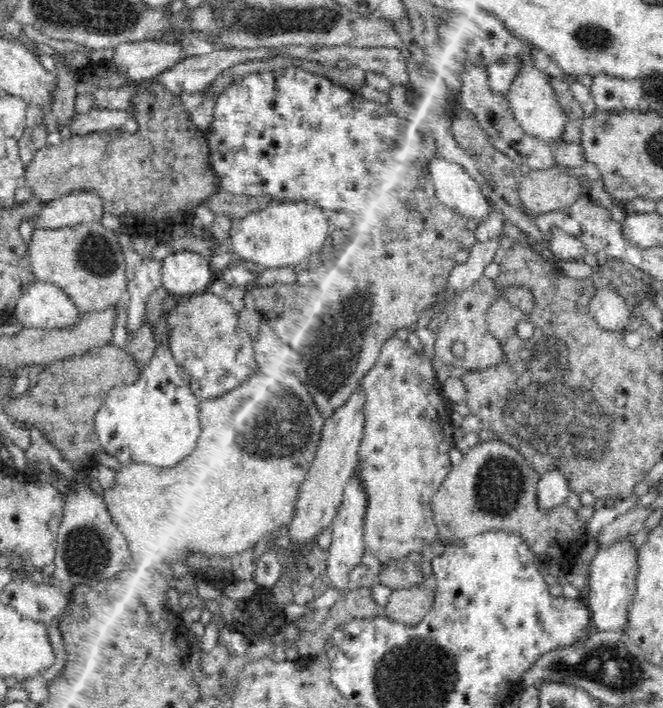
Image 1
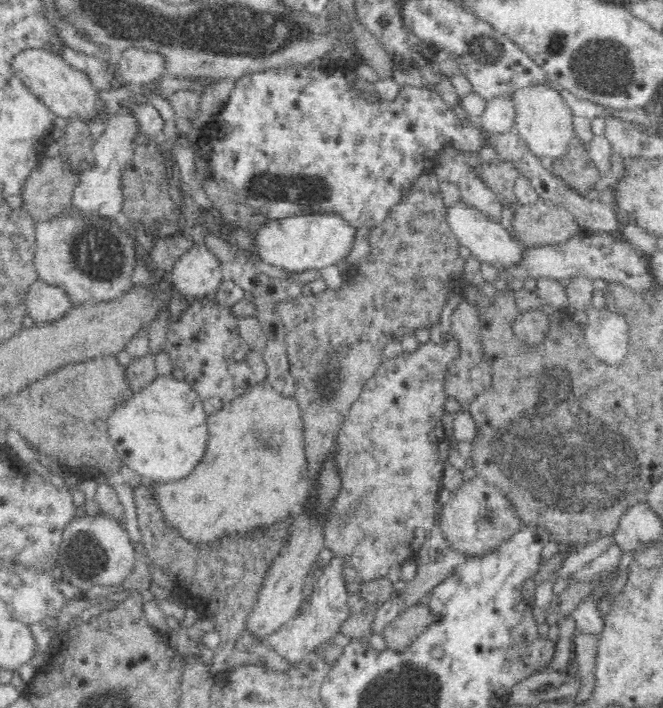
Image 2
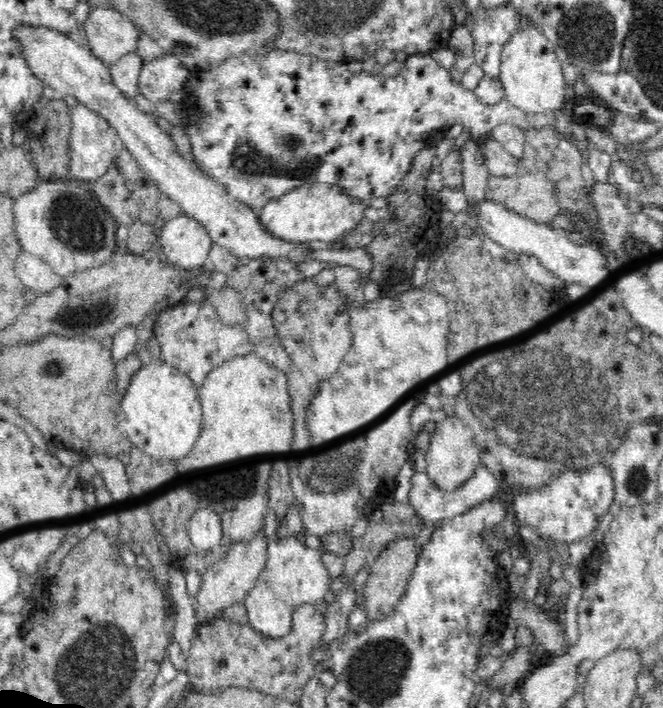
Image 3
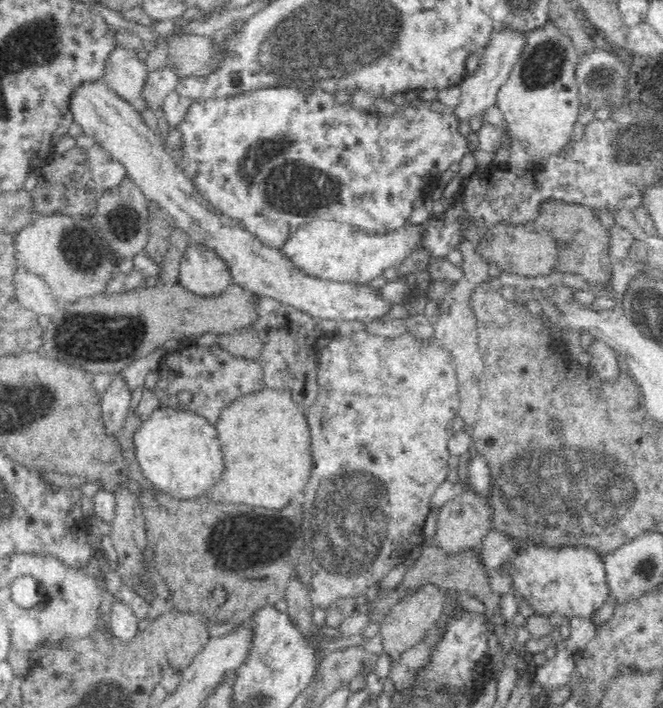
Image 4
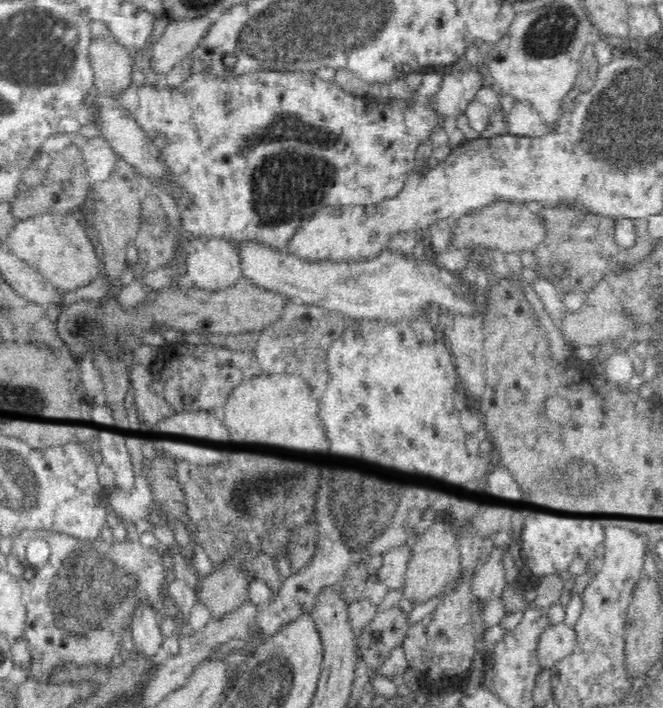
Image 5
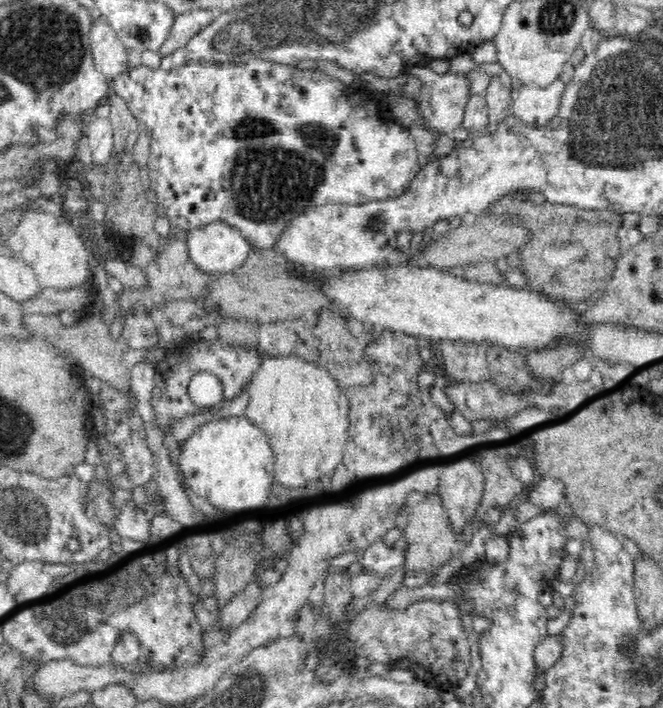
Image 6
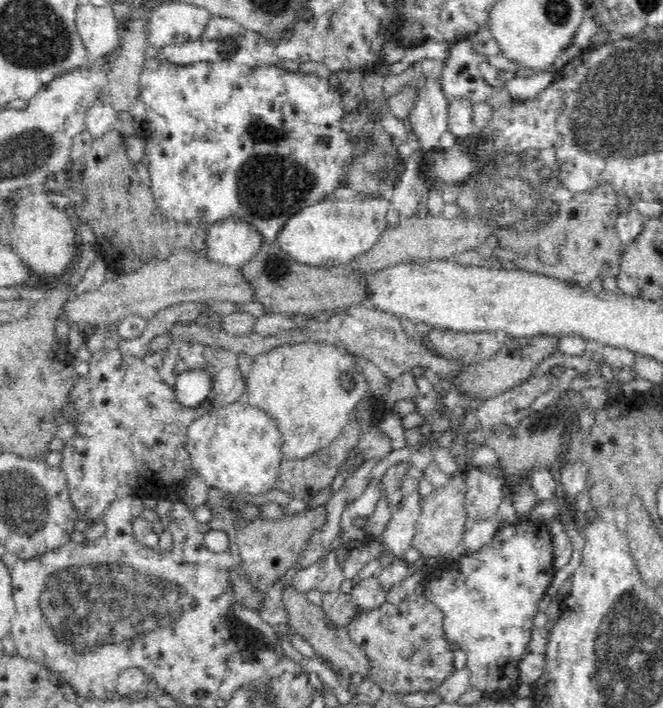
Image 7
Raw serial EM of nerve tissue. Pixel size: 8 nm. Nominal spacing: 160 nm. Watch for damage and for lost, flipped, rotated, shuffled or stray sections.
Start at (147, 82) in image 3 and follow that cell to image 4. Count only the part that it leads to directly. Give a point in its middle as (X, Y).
(349, 28)

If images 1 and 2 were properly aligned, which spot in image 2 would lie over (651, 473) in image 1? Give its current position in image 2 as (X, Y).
(645, 509)

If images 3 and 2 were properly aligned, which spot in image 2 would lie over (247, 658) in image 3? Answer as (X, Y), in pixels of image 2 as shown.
(271, 700)

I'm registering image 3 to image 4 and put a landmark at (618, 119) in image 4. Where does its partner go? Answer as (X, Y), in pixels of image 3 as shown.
(599, 64)

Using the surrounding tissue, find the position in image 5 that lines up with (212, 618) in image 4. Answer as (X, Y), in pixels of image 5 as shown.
(230, 592)

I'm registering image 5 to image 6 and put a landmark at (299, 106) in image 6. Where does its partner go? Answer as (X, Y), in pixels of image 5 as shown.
(307, 110)

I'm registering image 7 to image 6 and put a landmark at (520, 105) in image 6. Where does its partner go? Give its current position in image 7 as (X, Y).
(514, 103)

